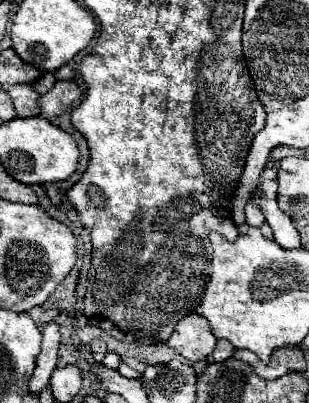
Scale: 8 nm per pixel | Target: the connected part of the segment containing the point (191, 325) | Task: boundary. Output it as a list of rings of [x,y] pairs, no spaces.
[[[196,312],[182,318],[168,340],[168,348],[190,362],[198,362],[210,356],[214,346],[216,346],[216,336],[212,334],[210,322]]]

